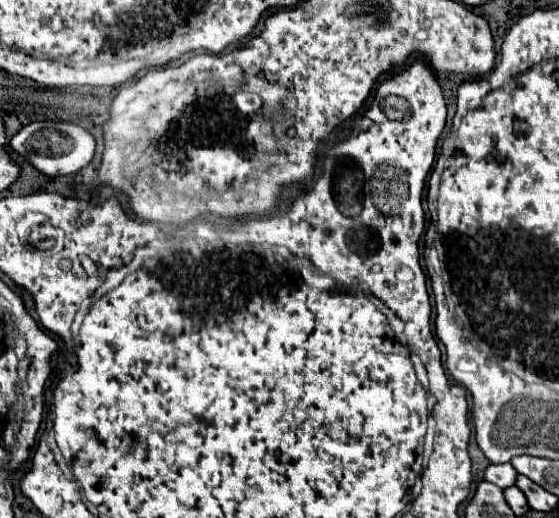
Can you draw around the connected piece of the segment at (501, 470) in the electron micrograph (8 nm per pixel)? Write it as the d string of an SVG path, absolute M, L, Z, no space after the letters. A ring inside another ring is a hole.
M491 464L485 470L485 480L497 484L499 488L511 488L517 482L517 470L511 464Z

